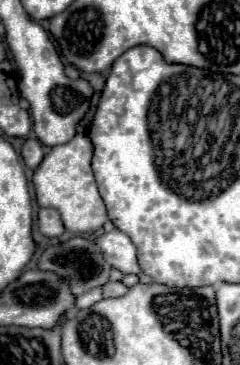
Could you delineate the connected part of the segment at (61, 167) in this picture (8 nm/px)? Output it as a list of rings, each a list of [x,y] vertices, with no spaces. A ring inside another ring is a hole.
[[[76,134],[68,144],[54,146],[44,156],[44,160],[34,170],[34,176],[32,176],[38,206],[56,208],[60,212],[64,228],[74,234],[94,232],[102,228],[102,224],[106,222],[106,208],[104,208],[104,202],[98,194],[98,188],[92,176],[90,158],[92,158],[92,144],[88,136]]]

